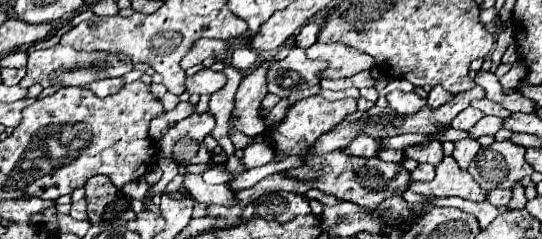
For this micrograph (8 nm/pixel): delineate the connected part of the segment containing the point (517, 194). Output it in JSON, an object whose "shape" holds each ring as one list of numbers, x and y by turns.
{"shape":[[520,182,514,184,514,198,508,204,510,208,524,208,526,206,526,196,524,196,524,186]]}

